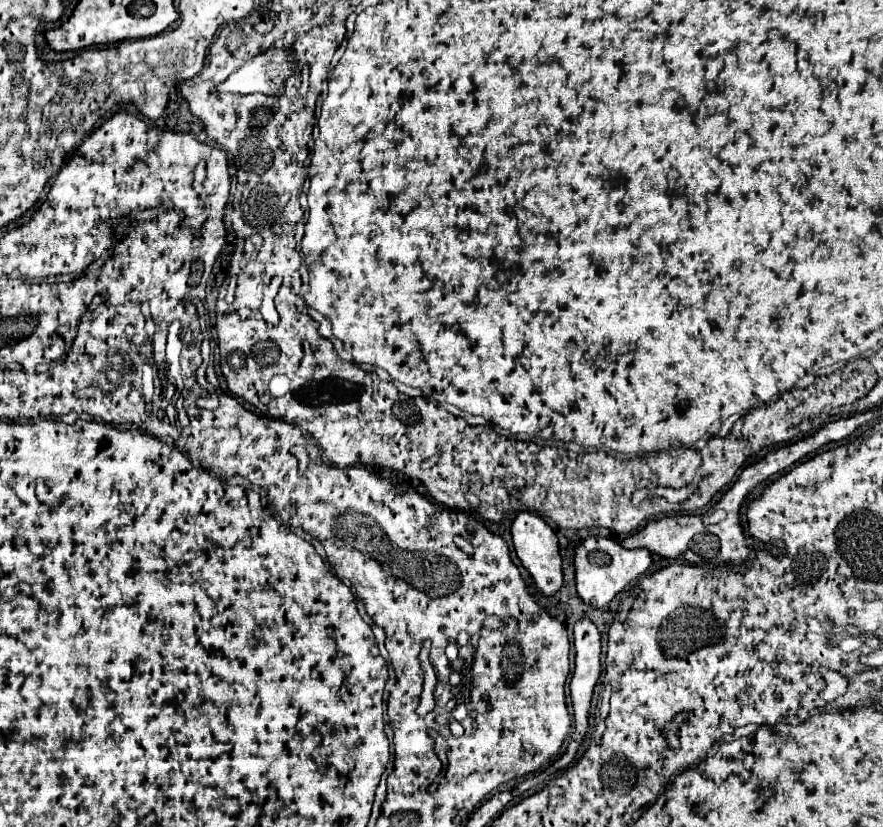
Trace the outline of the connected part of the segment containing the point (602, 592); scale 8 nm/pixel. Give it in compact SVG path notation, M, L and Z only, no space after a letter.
M589 536L575 550L575 582L581 600L593 608L605 608L631 580L641 576L651 566L649 550L627 550L615 538Z

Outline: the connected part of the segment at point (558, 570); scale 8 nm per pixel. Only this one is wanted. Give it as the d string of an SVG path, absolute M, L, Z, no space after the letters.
M521 512L521 514L517 514L517 518L511 524L511 536L513 536L517 558L529 570L529 574L535 580L537 588L545 596L555 596L559 592L559 588L563 586L563 568L561 568L563 560L561 560L561 554L559 554L557 536L551 530L551 526L545 524L545 520L539 518L537 514Z

